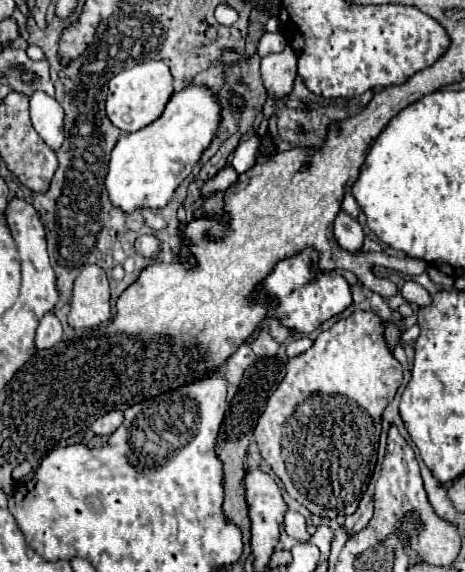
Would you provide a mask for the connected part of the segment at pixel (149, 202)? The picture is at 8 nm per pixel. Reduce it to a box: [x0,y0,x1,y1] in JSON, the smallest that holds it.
[104,86,220,214]

